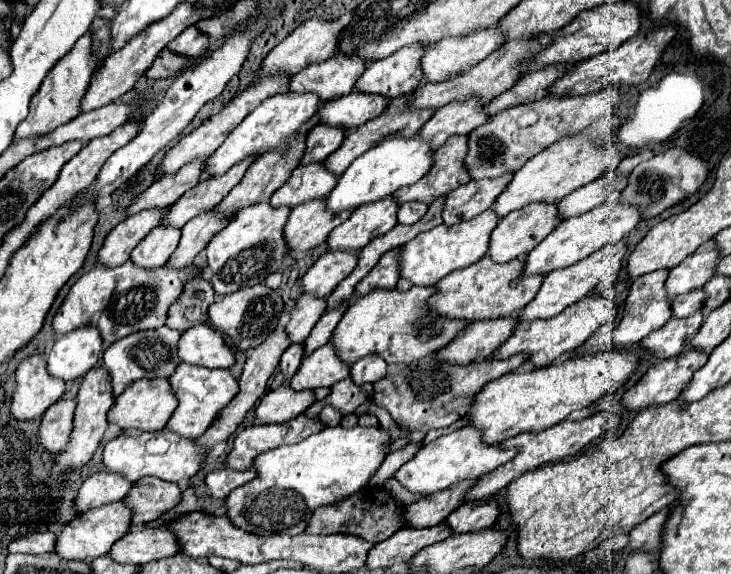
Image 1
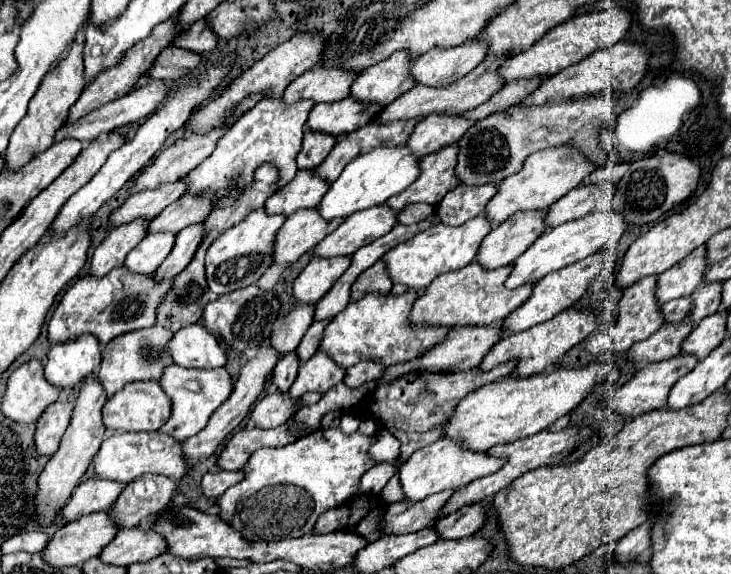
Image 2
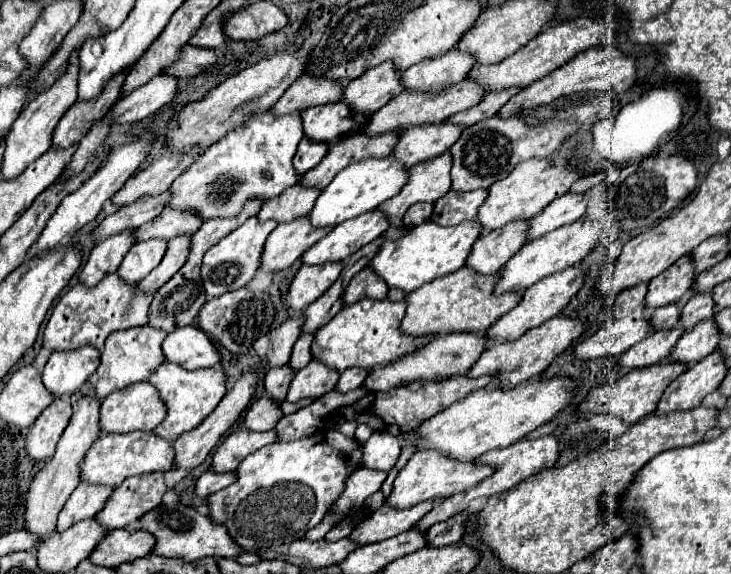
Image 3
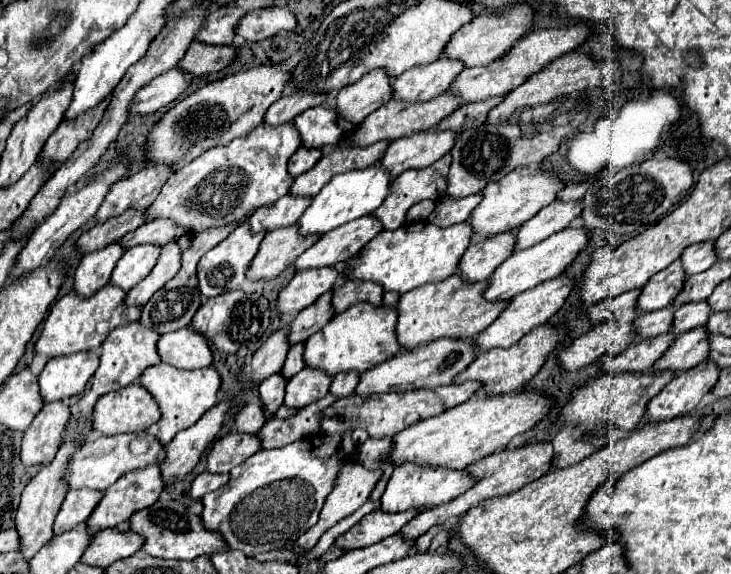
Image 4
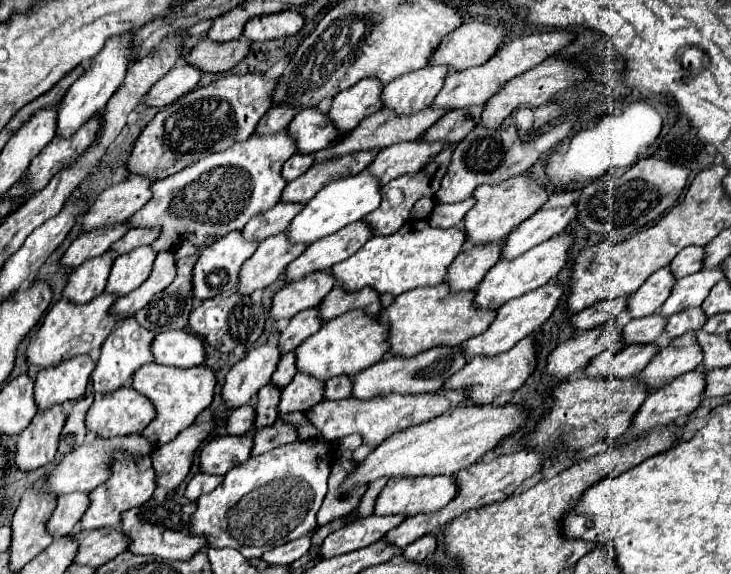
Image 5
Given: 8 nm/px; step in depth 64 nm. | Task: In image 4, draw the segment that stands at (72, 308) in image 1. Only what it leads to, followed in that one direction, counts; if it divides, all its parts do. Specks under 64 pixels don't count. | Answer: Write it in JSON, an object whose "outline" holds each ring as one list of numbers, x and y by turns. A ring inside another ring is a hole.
{"outline":[[106,284,106,288,102,292,90,296,86,300,82,300,74,292,62,296,50,308,44,330,42,330,36,346,34,346,34,354,54,358,54,356,68,356,68,354,88,352,92,348,98,348,102,344,102,340,114,328,118,328,122,324,130,324,130,322,140,318,140,308,124,308,124,304,122,304,124,296,126,294,120,292,120,288,112,288,110,284]]}

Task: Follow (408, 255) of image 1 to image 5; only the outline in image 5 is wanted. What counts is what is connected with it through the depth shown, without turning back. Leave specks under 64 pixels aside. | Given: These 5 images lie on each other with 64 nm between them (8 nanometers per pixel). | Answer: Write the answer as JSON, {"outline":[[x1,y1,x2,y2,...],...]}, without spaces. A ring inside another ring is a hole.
{"outline":[[410,220,392,236,372,236,356,254,338,262,332,268,336,284,346,292,356,292,366,286,380,294,398,296,418,286,436,286,444,282,446,268,464,246,464,230,436,230,426,220]]}

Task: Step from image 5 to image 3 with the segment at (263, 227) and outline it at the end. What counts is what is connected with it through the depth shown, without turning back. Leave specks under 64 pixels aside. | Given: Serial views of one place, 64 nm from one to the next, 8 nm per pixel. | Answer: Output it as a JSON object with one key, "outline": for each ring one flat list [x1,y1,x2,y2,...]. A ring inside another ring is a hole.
{"outline":[[294,184,292,188,288,188,288,192,284,192,284,196,276,196,276,200,268,200,268,204,262,204,256,218,260,222,292,222,312,210,312,204,316,202,318,194,320,192,312,192,312,188,300,188,300,184]]}

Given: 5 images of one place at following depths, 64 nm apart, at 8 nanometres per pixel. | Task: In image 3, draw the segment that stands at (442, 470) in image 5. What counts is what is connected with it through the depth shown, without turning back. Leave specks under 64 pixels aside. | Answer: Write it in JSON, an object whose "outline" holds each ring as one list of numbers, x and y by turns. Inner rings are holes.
{"outline":[[568,378,530,380,512,390,486,386,452,404,448,410,440,412,432,420,424,420,424,424,412,430,412,434,416,436,414,446,416,450,436,450,450,460,472,462,490,450,514,444,528,432,550,422,570,402,574,388,576,382]]}

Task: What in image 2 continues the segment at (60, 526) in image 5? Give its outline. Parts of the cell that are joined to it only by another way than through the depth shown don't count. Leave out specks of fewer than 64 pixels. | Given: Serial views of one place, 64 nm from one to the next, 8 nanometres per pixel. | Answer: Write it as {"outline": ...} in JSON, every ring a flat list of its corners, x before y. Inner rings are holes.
{"outline":[[88,478,80,482,72,498,62,508,64,522,72,522,72,520,78,520,80,516,88,516,88,512,108,510,112,500,116,500,116,496,120,494,120,488,124,488,124,484,116,484,112,480]]}

